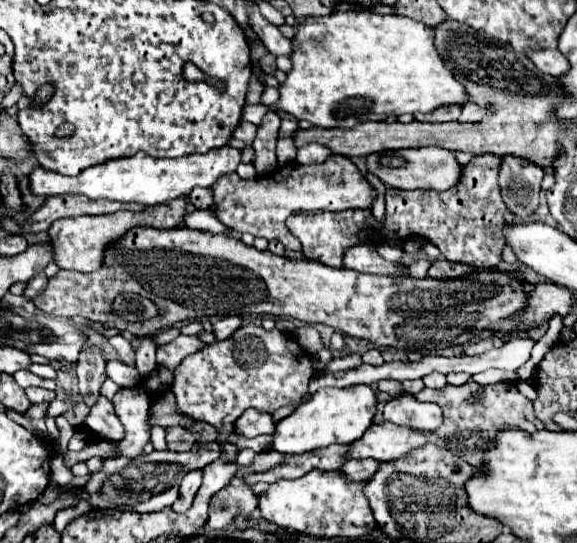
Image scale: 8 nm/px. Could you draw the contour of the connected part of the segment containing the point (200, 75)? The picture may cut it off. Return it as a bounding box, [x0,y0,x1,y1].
[182,62,204,82]

